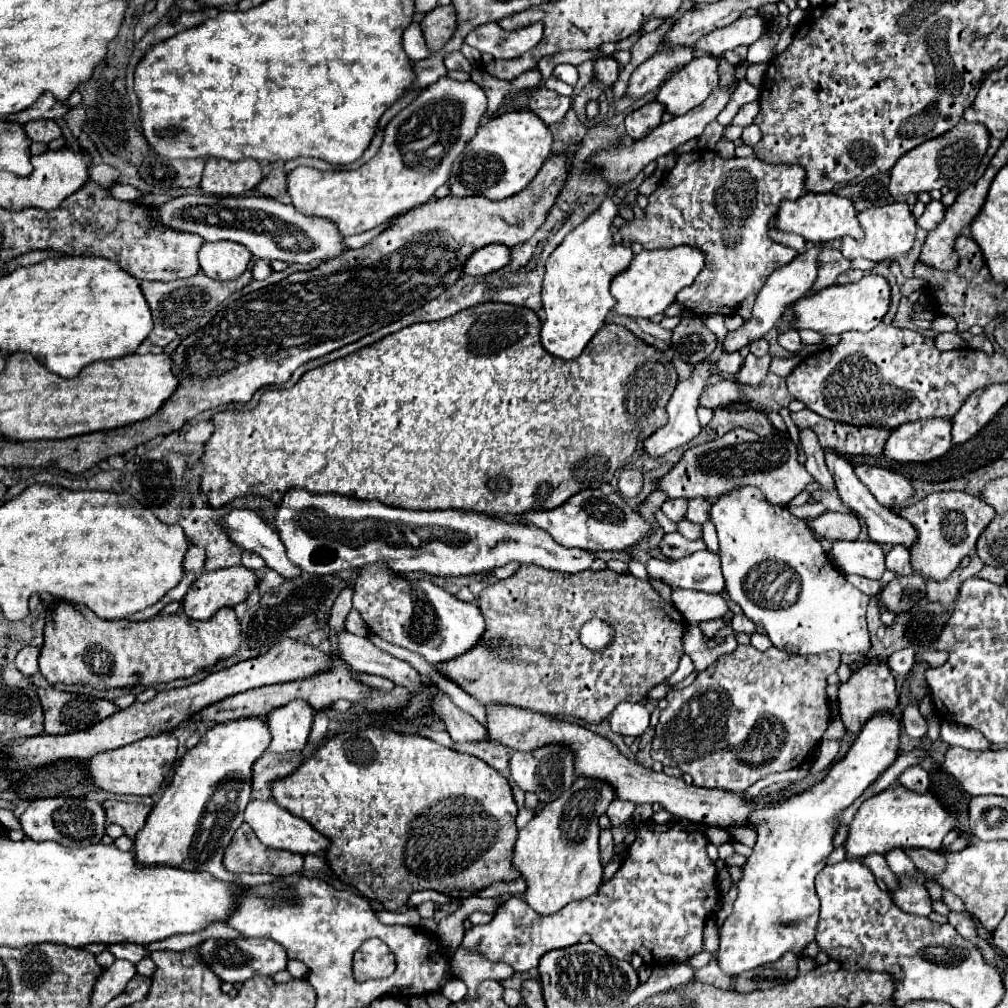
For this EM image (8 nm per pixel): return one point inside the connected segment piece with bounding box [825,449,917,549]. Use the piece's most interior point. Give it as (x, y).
(884, 526)

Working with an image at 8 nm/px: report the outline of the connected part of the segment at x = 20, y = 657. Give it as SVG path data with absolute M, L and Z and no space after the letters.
M27 647L27 649L21 649L21 651L17 653L17 657L15 657L15 667L17 667L23 675L27 675L27 677L35 675L35 673L39 671L39 665L37 665L39 651L41 651L39 647Z

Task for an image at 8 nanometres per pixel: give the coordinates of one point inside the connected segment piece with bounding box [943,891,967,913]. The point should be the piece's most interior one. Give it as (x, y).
(949, 899)

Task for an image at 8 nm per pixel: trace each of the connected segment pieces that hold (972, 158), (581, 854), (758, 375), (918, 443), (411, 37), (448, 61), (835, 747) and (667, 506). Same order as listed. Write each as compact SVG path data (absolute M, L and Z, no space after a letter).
M961 121L955 125L955 129L943 133L943 137L935 137L919 149L903 155L895 167L891 169L891 183L889 191L891 195L907 195L907 193L921 193L921 191L933 191L933 189L965 189L969 183L973 183L977 167L989 147L991 135L987 133L985 125L979 123L967 123Z
M577 777L577 781L571 785L571 791L565 791L561 797L547 803L519 831L513 865L527 881L525 901L537 913L555 913L569 901L597 893L603 875L603 867L599 861L597 819L615 799L615 789L607 781L593 777Z
M747 355L745 357L745 365L739 371L737 381L751 387L759 386L759 383L765 379L765 375L769 373L769 365L771 365L771 355L765 357L755 357L755 355Z
M935 417L893 429L885 445L885 457L895 461L927 463L949 453L951 447L951 419Z
M413 23L411 27L405 29L405 33L403 33L403 49L405 49L405 53L409 55L411 61L423 61L423 59L435 55L435 51L431 51L427 47L417 23Z
M453 51L453 53L447 53L443 55L443 61L445 61L445 67L447 69L457 69L457 71L473 71L471 63L465 59L465 55L461 51Z
M833 739L821 741L817 761L813 763L813 771L823 771L823 769L827 769L827 767L833 763L837 751L839 751L839 741L833 741Z
M667 499L661 505L661 511L671 519L671 521L681 521L687 513L687 499Z

